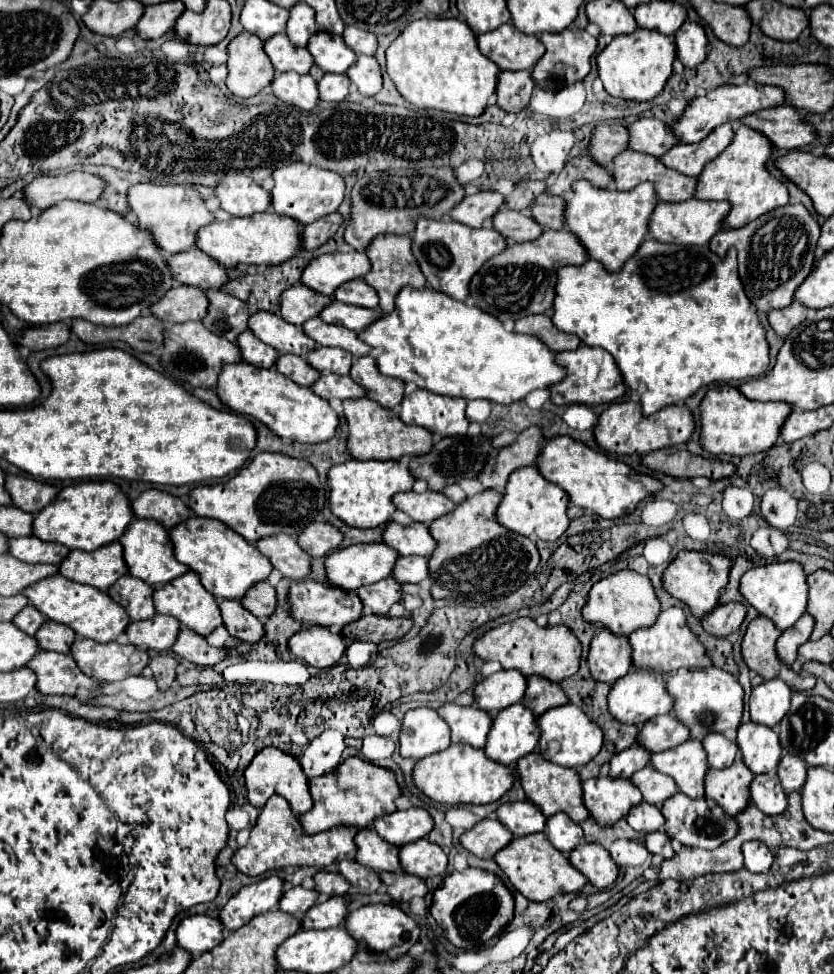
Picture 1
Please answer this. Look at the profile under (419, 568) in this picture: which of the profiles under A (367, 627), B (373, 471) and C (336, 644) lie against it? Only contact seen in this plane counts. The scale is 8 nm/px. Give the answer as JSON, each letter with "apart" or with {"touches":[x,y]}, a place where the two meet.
{"A":"apart","B":"apart","C":"apart"}

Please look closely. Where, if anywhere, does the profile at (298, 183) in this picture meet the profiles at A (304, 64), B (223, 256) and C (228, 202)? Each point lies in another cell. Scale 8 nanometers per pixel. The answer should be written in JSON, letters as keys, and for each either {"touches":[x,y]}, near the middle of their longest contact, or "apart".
{"A":"apart","B":{"touches":[285,217]},"C":{"touches":[269,201]}}

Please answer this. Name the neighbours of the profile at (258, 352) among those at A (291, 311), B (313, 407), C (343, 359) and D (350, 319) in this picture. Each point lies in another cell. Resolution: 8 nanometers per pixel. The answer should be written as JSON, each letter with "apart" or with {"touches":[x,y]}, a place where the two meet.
{"A":"apart","B":{"touches":[256,366]},"C":"apart","D":"apart"}

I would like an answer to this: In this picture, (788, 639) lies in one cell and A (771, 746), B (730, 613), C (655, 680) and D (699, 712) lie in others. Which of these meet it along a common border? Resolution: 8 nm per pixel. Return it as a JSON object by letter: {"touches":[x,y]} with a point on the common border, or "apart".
{"A":"apart","B":"apart","C":"apart","D":"apart"}

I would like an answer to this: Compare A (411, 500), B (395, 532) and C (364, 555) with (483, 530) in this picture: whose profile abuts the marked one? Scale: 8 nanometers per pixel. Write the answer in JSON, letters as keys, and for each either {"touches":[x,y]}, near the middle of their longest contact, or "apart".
{"A":{"touches":[443,514]},"B":{"touches":[433,541]},"C":"apart"}

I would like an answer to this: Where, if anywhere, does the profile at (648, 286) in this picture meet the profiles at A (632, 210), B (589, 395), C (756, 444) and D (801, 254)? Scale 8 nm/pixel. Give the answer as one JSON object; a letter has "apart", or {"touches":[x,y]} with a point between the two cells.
{"A":{"touches":[624,261]},"B":{"touches":[612,358]},"C":{"touches":[716,383]},"D":{"touches":[737,272]}}

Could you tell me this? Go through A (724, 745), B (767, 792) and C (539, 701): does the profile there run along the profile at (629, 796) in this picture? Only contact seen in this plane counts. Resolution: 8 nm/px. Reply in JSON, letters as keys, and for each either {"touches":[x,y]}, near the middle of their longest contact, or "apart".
{"A":"apart","B":"apart","C":"apart"}

